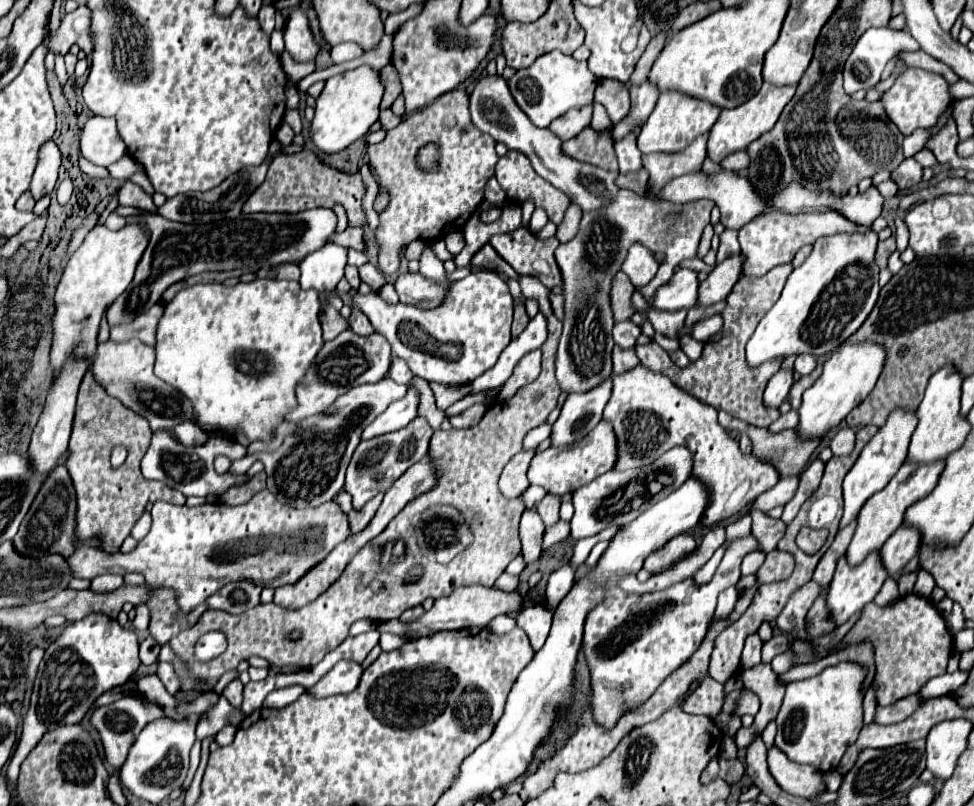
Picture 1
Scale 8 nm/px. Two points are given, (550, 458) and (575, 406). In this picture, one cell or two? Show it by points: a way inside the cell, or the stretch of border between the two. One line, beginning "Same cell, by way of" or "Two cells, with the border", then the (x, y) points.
Two cells, with the border (552, 446), (560, 447), (580, 442), (603, 418)

